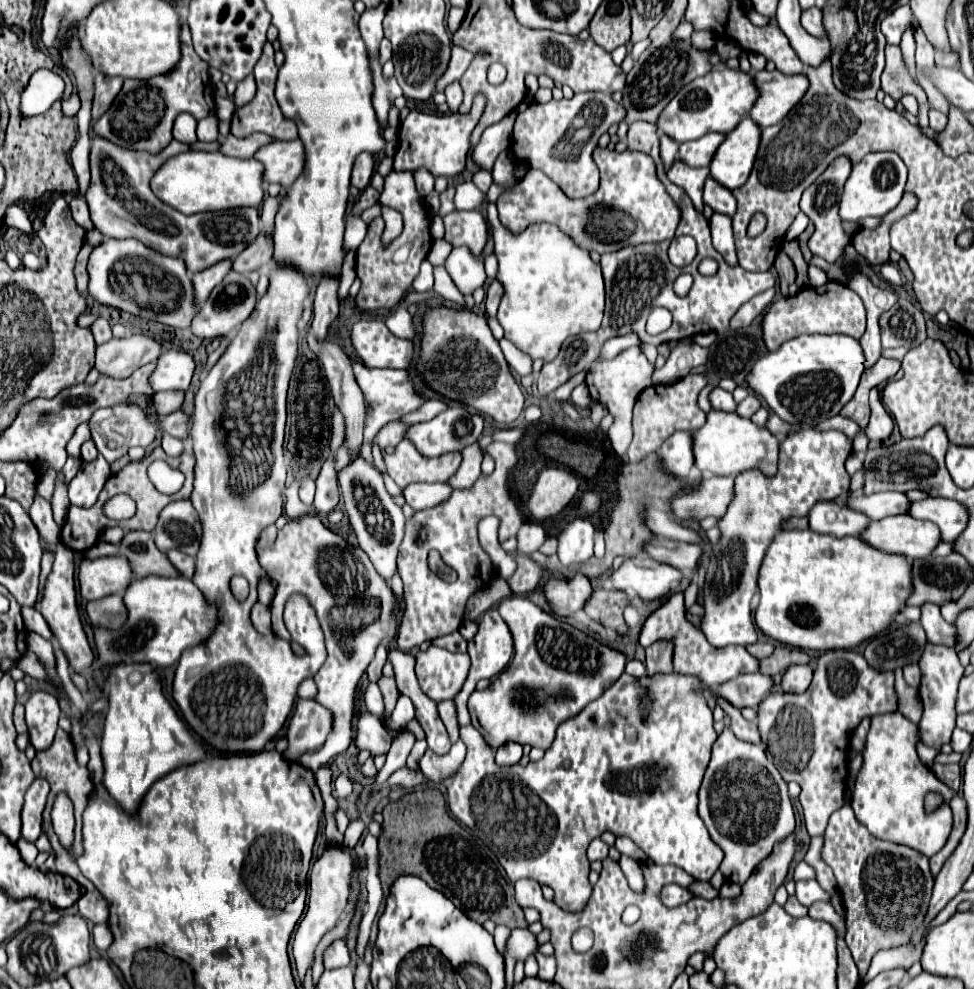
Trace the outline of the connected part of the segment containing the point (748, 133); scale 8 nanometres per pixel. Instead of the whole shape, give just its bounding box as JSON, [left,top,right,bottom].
[711,116,761,190]

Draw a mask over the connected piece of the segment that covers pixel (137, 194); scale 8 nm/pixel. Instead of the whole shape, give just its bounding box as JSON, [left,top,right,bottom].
[85,136,261,274]

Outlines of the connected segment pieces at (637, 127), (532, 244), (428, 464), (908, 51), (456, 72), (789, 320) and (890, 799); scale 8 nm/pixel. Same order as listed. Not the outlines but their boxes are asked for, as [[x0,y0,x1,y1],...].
[[627,120,663,168],[487,204,605,362],[385,440,461,488],[900,27,918,83],[437,46,473,90],[763,282,865,350],[851,712,955,858]]

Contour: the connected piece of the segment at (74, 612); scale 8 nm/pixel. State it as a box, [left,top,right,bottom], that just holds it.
[41,544,93,672]

